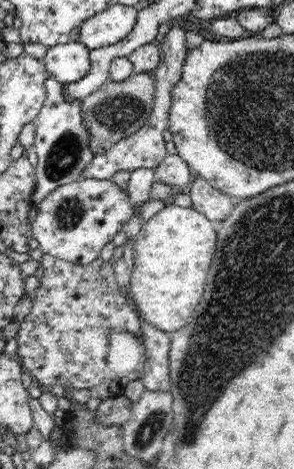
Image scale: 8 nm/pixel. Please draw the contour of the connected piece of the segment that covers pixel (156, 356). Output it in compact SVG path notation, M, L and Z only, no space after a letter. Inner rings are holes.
M144 317L142 320L142 338L147 355L142 377L144 387L152 392L168 392L171 387L168 363L170 334L156 329Z

